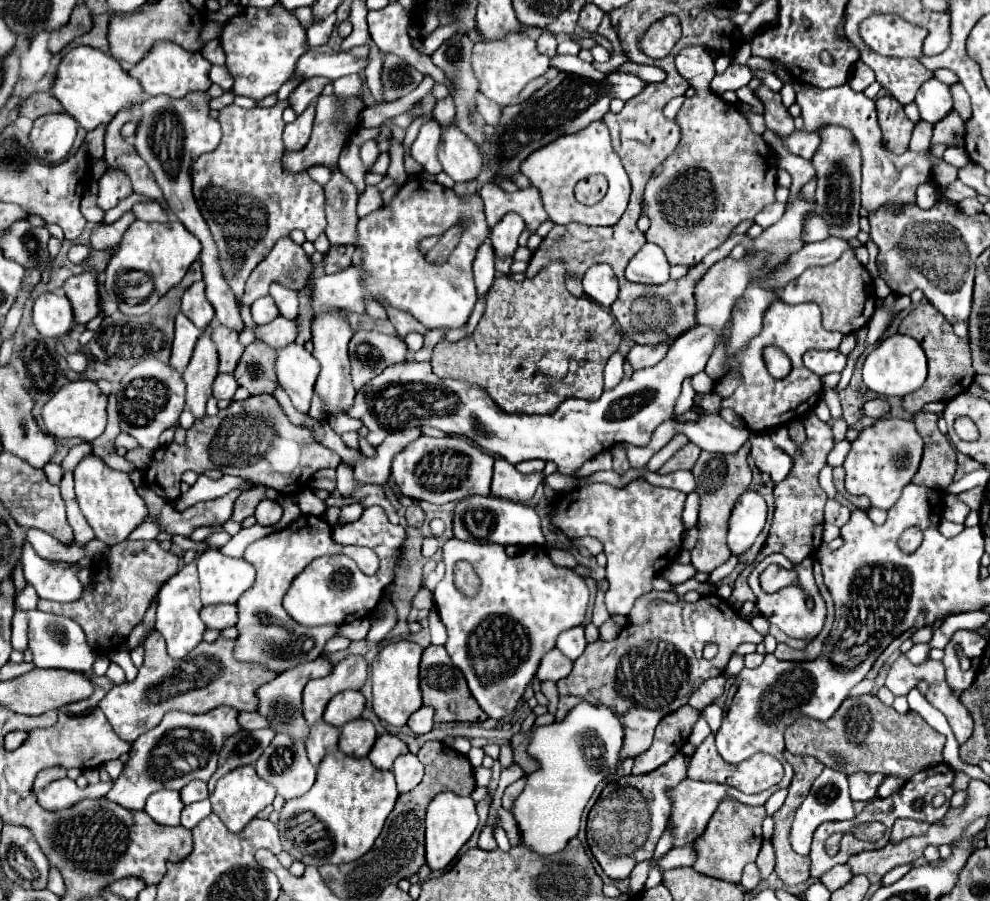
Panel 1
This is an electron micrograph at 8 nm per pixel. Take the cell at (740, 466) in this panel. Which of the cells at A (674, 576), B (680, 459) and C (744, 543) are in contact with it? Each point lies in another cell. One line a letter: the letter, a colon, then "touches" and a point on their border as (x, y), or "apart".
A: touches (694, 566)
B: touches (696, 461)
C: touches (728, 522)

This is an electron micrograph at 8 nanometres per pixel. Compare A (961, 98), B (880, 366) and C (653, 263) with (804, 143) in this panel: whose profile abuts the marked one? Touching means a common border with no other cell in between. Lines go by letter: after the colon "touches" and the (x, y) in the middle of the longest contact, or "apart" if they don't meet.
A: apart
B: apart
C: apart

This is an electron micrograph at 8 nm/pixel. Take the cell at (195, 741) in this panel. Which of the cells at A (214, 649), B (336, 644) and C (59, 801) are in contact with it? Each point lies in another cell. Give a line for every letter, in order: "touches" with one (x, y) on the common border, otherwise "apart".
A: touches (187, 713)
B: apart
C: touches (110, 789)

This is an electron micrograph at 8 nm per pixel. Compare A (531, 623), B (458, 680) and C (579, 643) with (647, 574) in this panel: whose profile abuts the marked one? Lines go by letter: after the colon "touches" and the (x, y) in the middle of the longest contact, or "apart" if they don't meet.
A: apart
B: apart
C: apart

